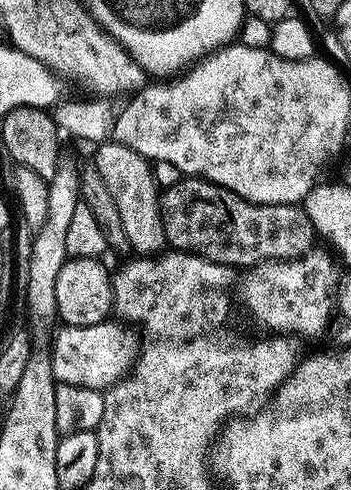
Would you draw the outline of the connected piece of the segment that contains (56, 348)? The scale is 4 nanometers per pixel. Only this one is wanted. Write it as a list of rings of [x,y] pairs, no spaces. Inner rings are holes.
[[[108,321],[88,327],[60,326],[60,331],[51,343],[51,351],[49,350],[51,374],[54,375],[56,384],[106,389],[123,378],[123,343],[119,340],[113,323]]]

